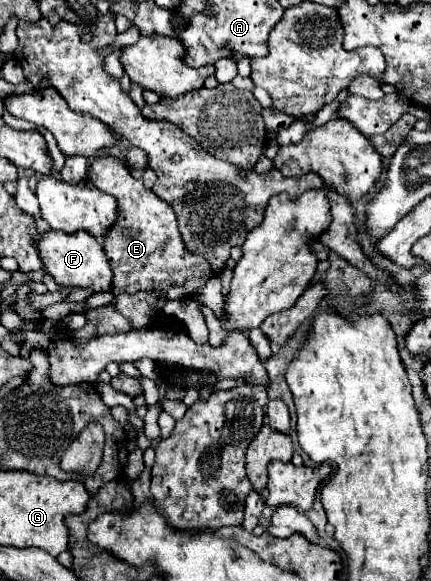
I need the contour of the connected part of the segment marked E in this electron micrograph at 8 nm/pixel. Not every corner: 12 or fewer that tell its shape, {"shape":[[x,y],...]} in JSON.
{"shape":[[117,157],[89,167],[117,199],[103,245],[115,295],[187,299],[213,277],[171,205]]}

